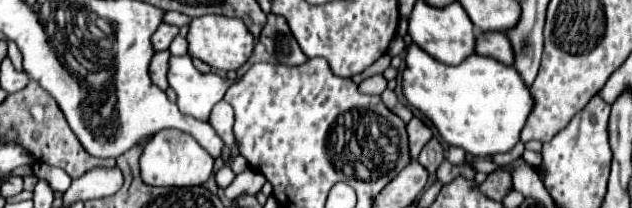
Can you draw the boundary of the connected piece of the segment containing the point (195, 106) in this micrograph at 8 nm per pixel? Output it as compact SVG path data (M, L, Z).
M189 55L171 57L169 61L169 85L177 93L177 107L199 121L209 121L213 107L239 79L232 81L217 73L201 73L195 69Z

